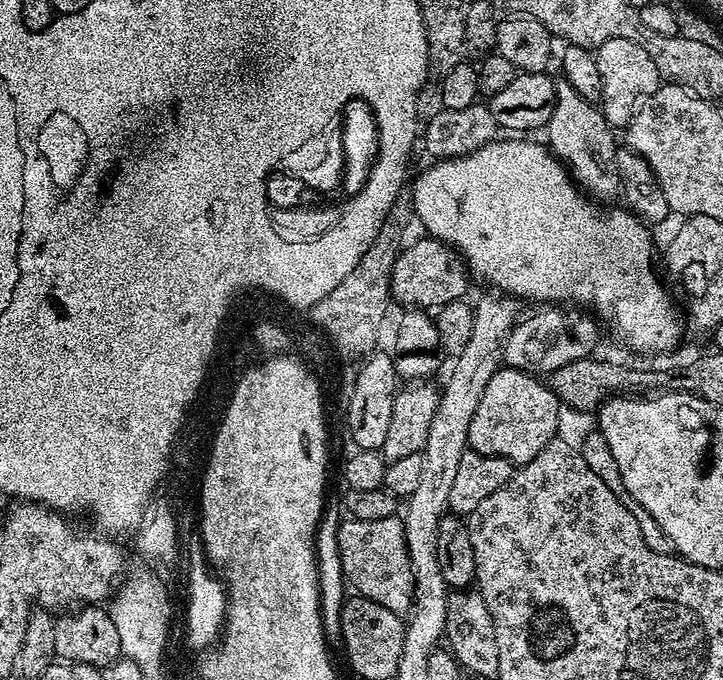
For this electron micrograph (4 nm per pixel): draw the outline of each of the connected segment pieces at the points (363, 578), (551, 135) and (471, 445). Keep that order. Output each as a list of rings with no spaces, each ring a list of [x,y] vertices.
[[[399,515],[377,520],[345,519],[336,535],[340,547],[340,565],[345,581],[356,587],[361,596],[370,598],[386,610],[404,614],[413,607],[416,594],[416,575],[410,566],[404,522]]]
[[[563,78],[556,80],[556,105],[554,114],[550,114],[550,122],[546,125],[546,143],[559,160],[564,161],[569,172],[585,189],[593,188],[596,192],[612,192],[618,188],[618,169],[616,167],[616,154],[618,145],[612,137],[614,128],[608,124],[604,113],[593,101],[582,98],[574,86],[570,86]]]
[[[501,366],[490,378],[482,394],[482,402],[470,418],[468,448],[478,454],[501,456],[519,466],[530,462],[551,440],[557,439],[558,412],[562,405],[543,379],[531,372],[519,372],[517,368]]]

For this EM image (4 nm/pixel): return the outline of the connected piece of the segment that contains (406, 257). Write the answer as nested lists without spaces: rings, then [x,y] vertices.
[[[423,238],[407,245],[393,264],[391,299],[408,310],[439,310],[455,300],[464,300],[469,273],[459,255],[440,240]]]

